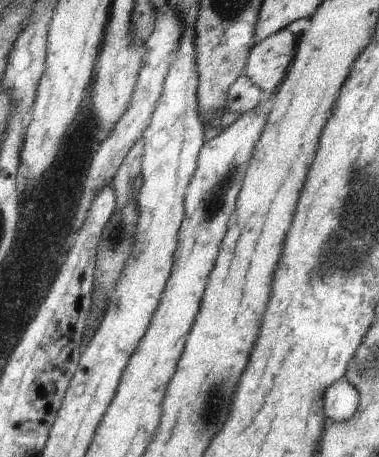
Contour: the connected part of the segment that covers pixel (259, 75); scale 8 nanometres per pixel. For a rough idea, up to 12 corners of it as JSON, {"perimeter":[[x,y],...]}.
{"perimeter":[[286,28],[258,43],[244,75],[276,93],[295,63],[298,38]]}

